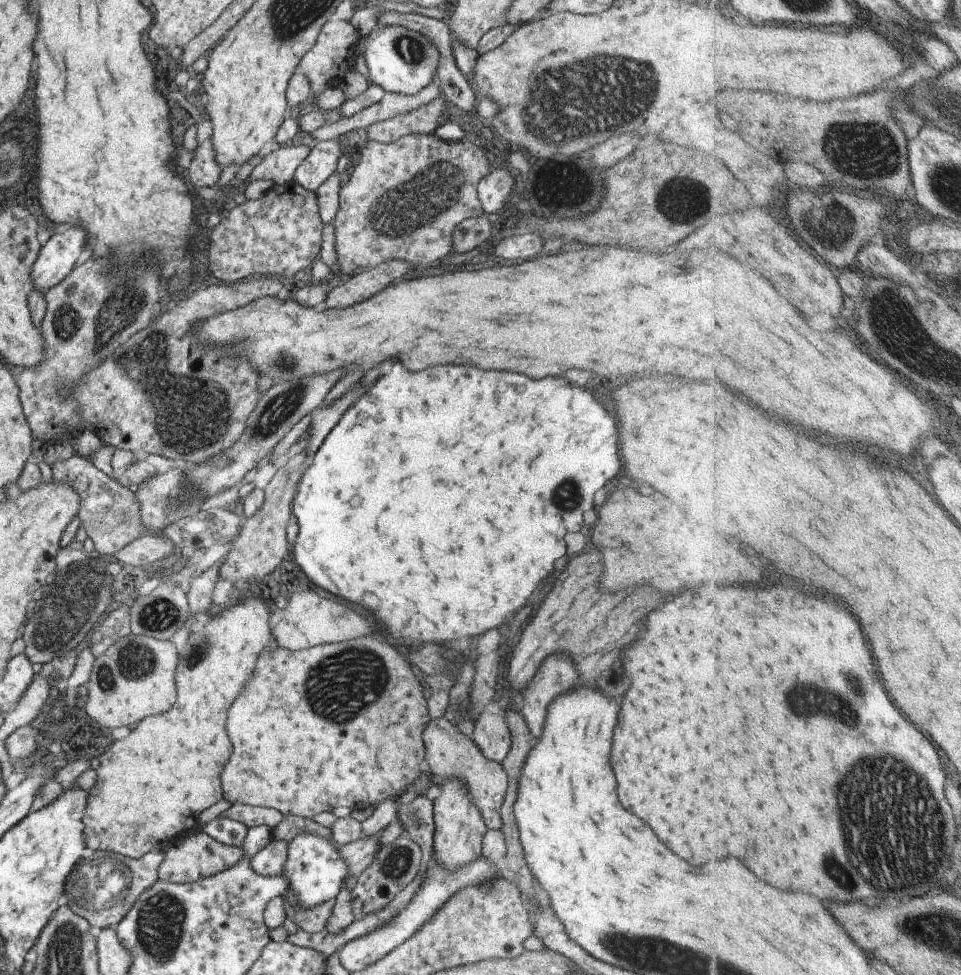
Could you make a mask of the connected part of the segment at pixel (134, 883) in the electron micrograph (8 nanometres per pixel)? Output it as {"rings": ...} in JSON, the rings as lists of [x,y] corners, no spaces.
{"rings":[[[152,850],[132,859],[109,851],[93,851],[91,856],[80,858],[76,868],[68,875],[62,901],[69,904],[75,914],[85,918],[93,931],[111,927],[114,929],[137,897],[158,881],[160,862],[164,851]]]}

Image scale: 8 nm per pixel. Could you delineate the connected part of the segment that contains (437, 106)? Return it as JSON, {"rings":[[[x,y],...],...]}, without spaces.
{"rings":[[[441,93],[429,104],[416,108],[407,114],[398,114],[393,118],[376,122],[368,126],[367,138],[378,143],[392,143],[402,136],[433,135],[438,125],[438,119],[443,113],[442,108],[445,98]]]}

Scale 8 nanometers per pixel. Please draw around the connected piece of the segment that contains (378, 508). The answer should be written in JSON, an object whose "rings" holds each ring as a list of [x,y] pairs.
{"rings":[[[393,366],[389,376],[375,382],[367,394],[357,400],[359,402],[353,402],[327,433],[298,480],[290,506],[297,530],[293,557],[301,572],[315,586],[351,604],[363,606],[363,610],[377,616],[381,628],[397,642],[406,641],[416,647],[423,642],[458,647],[491,628],[501,626],[507,614],[527,604],[537,584],[553,570],[553,562],[566,556],[563,536],[581,530],[583,512],[593,506],[595,490],[599,490],[619,470],[615,424],[611,416],[591,392],[571,388],[557,378],[535,382],[519,374],[481,372],[467,366],[437,366],[409,374],[401,366]]]}

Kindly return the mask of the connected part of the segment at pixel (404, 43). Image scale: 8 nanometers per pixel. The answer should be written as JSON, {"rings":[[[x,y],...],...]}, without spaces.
{"rings":[[[377,27],[371,30],[367,35],[362,36],[360,39],[360,44],[355,46],[356,50],[353,52],[353,56],[355,55],[358,50],[363,50],[363,58],[365,59],[365,64],[367,68],[367,75],[366,80],[369,80],[369,85],[377,85],[380,86],[386,93],[399,93],[400,95],[416,95],[421,88],[425,88],[431,81],[436,79],[435,70],[437,70],[437,59],[438,54],[437,50],[435,49],[435,46],[429,41],[425,35],[421,35],[421,33],[418,33],[416,31],[411,31],[408,29],[405,29],[403,27]]]}

